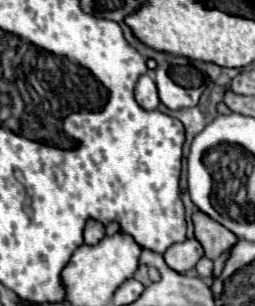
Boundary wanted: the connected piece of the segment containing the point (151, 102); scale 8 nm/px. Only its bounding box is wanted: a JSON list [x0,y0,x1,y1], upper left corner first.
[135,73,159,109]

